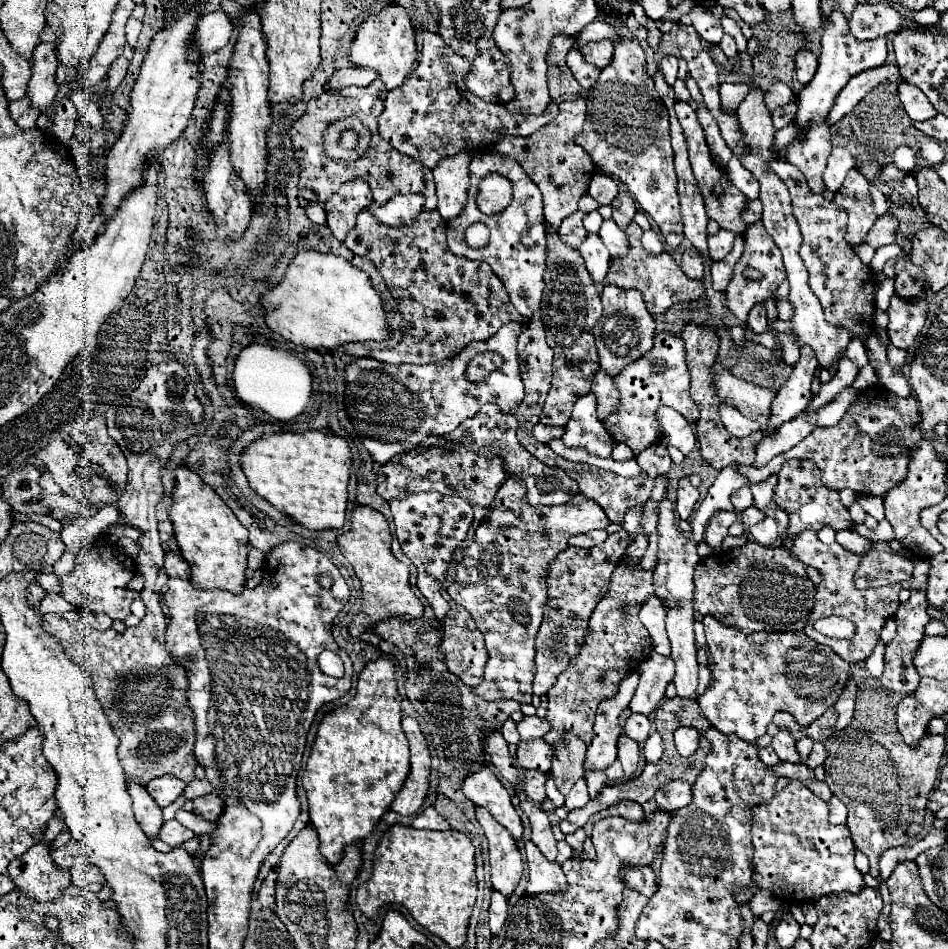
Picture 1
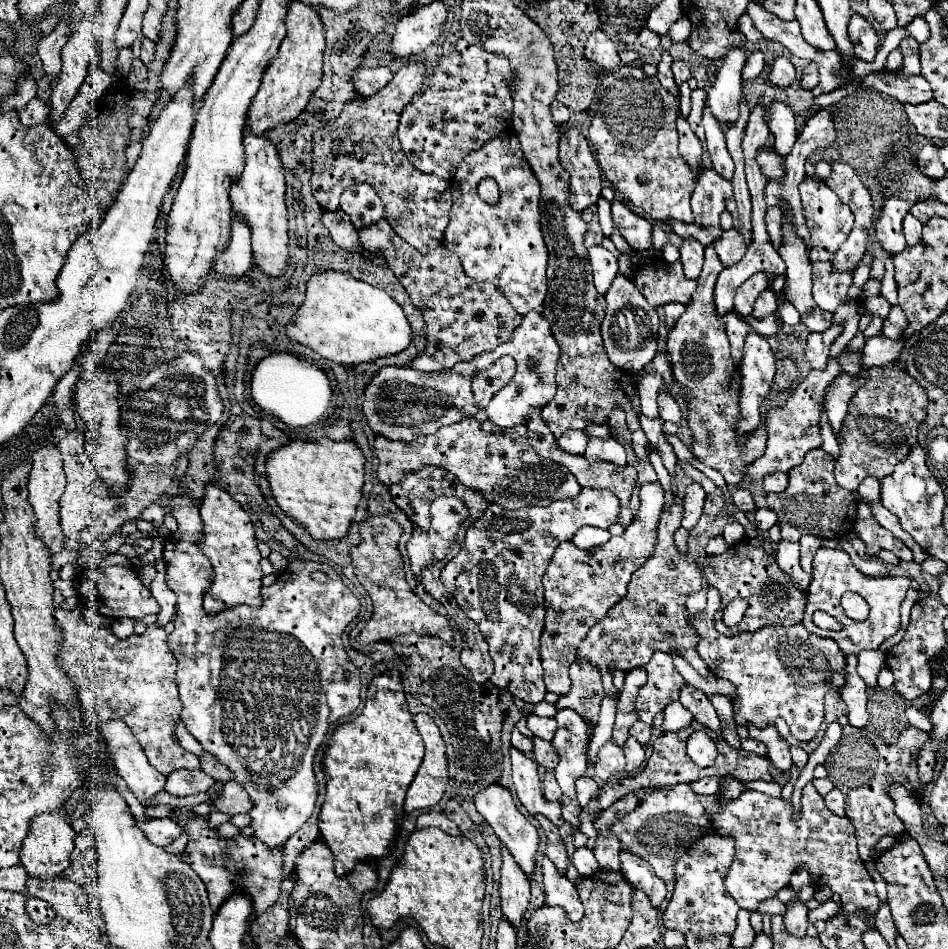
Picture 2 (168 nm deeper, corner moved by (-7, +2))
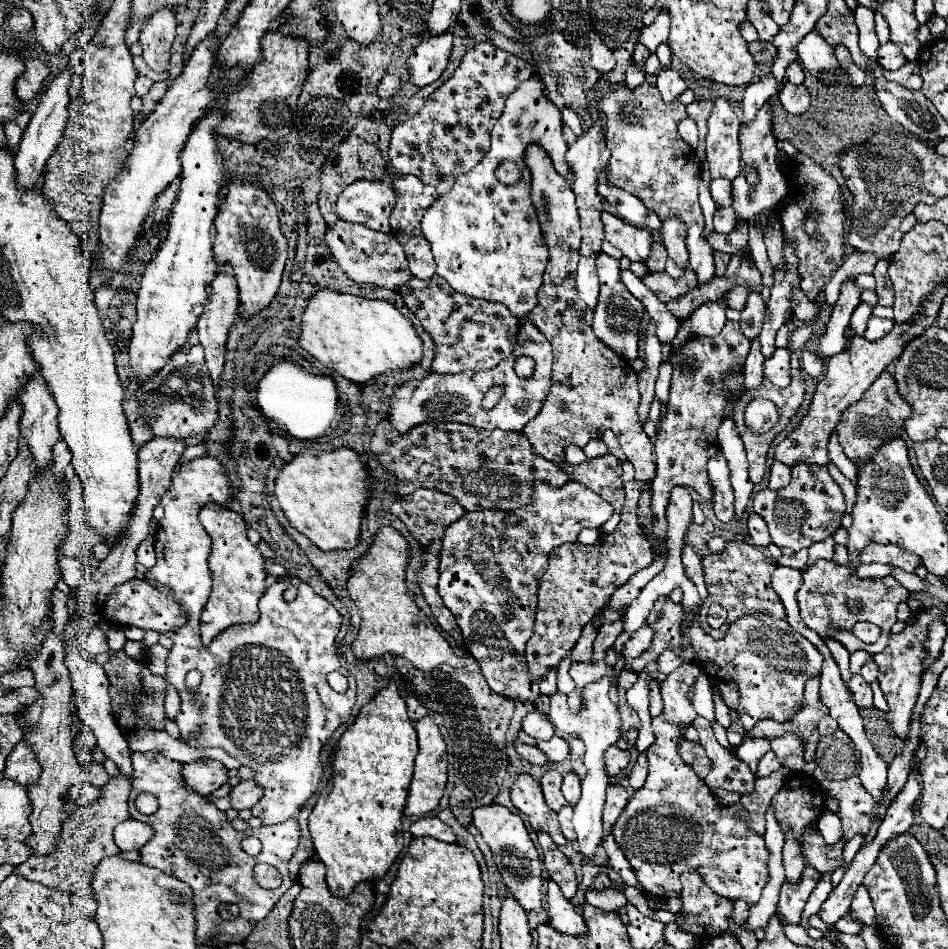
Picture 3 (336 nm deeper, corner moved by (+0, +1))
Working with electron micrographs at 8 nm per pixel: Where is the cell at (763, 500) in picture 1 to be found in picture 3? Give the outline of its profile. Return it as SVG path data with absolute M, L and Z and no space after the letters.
M775 461L771 465L767 487L773 489L773 491L777 491L777 489L783 489L785 485L789 485L789 481L791 481L791 467L785 465L785 463L781 463L781 461Z

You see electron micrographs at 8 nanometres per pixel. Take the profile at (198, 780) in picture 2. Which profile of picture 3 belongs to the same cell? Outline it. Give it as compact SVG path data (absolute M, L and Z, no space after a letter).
M195 761L183 765L183 783L201 793L201 795L211 795L215 789L225 785L229 779L229 771L221 761Z

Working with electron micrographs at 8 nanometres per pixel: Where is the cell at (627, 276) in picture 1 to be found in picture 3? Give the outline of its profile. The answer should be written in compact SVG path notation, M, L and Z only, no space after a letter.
M687 267L685 275L679 277L679 279L673 279L669 277L667 273L649 273L647 277L643 277L643 283L663 301L671 301L671 299L677 299L681 297L683 293L691 291L697 287L697 279L695 279L695 273L693 269Z

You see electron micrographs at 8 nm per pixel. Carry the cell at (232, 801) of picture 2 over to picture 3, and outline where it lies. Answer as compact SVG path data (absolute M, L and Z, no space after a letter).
M249 779L249 781L241 781L239 785L235 785L229 797L231 797L231 803L235 809L239 809L239 811L251 809L263 797L263 789L253 779Z

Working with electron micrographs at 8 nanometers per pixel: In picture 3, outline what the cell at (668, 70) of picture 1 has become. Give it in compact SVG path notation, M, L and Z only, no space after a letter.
M661 69L657 73L657 89L659 89L663 101L671 103L687 89L687 85L685 85L685 81L679 77L679 73L675 69Z

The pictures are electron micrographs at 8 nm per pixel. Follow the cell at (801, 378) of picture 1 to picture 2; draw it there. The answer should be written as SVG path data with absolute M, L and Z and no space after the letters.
M832 326L828 328L828 332L822 332L822 334L810 334L808 340L806 340L806 358L808 358L808 364L812 370L824 370L826 368L826 360L828 360L828 350L830 350L830 344L832 340L840 334L842 328L838 326Z

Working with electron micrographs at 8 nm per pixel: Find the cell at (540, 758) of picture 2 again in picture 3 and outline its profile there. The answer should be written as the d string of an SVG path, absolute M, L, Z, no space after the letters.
M555 735L551 737L549 741L537 741L537 747L549 757L549 761L553 763L559 763L559 761L565 761L567 755L569 755L569 745L563 737Z

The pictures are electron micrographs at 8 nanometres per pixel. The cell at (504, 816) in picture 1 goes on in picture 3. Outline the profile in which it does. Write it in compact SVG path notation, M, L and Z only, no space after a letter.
M493 803L489 807L481 807L481 809L473 811L473 825L479 829L483 841L489 845L489 849L493 853L493 861L495 861L511 897L525 911L539 909L541 907L541 887L543 887L543 867L541 867L539 853L531 841L521 817L511 813L507 807Z

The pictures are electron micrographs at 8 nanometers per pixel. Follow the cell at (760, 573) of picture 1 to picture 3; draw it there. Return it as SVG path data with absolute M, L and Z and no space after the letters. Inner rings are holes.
M731 541L727 543L727 547L723 549L723 553L711 553L703 557L703 573L705 573L705 585L707 585L707 599L703 601L703 609L699 615L701 627L707 635L711 635L713 639L721 639L725 635L725 631L729 629L729 625L739 617L739 615L755 615L755 613L765 613L771 617L779 617L785 619L785 611L783 611L783 603L777 597L777 593L771 587L771 575L775 571L777 563L765 555L761 549L757 549L755 545L749 545L745 541ZM711 603L717 603L721 607L727 609L727 621L723 627L719 629L711 629L705 621L707 615L707 607Z

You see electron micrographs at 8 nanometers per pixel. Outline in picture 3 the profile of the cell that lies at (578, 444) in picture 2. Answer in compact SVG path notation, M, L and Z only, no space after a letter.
M569 445L569 447L565 449L565 461L567 461L567 463L571 463L571 465L579 465L579 463L585 463L585 461L587 461L587 457L585 457L585 453L583 453L583 449L581 449L581 447Z

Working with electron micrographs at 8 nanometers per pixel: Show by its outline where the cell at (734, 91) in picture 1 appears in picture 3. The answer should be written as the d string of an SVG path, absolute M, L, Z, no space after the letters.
M795 61L793 65L789 65L789 69L787 69L787 73L785 73L785 83L793 83L793 85L801 85L803 83L803 79L805 79L805 75L803 75L803 69L801 69L801 65Z

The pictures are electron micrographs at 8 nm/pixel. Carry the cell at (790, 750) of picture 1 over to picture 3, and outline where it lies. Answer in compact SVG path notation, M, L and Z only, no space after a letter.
M767 751L761 759L759 759L759 765L757 765L757 777L767 777L767 775L771 775L773 771L777 771L777 769L781 769L781 765L779 765L779 761L777 761L777 757L773 757L773 751Z

